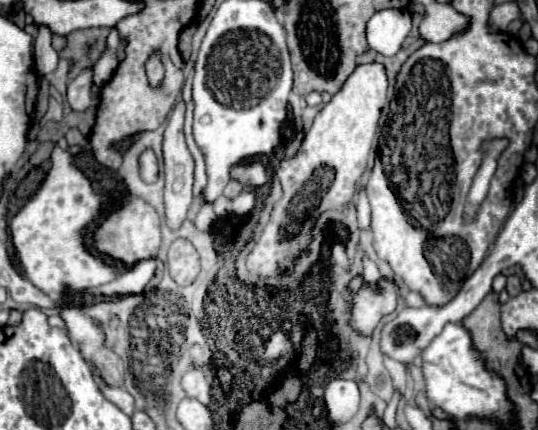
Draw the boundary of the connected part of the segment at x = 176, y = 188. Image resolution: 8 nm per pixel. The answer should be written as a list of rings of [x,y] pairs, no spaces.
[[[180,100],[174,110],[172,116],[168,120],[166,132],[164,132],[164,170],[166,170],[166,188],[164,188],[164,206],[166,206],[166,222],[172,230],[178,230],[180,224],[186,220],[188,208],[194,200],[192,196],[192,182],[194,182],[194,160],[192,154],[184,142],[184,132],[182,132],[182,124],[184,124],[184,112],[186,112],[186,104],[184,100]]]

